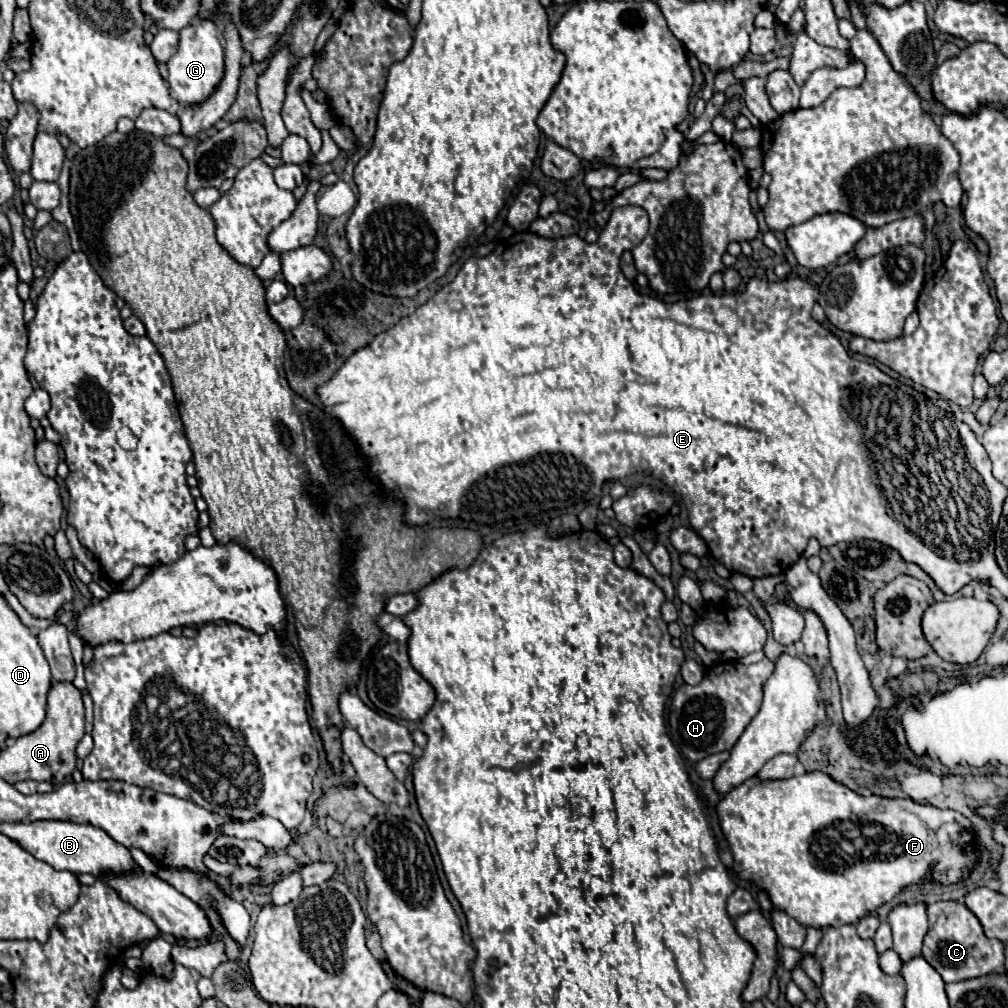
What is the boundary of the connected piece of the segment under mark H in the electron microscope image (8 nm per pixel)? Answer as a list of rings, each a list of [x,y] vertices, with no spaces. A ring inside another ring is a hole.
[[[764,657],[762,661],[758,661],[754,665],[742,665],[740,661],[722,661],[714,667],[710,667],[698,685],[694,685],[694,687],[682,685],[674,693],[670,715],[668,715],[670,737],[672,737],[674,745],[678,747],[678,751],[688,761],[694,761],[694,763],[708,755],[714,755],[720,751],[730,751],[736,745],[736,741],[740,739],[740,735],[744,733],[744,729],[748,727],[748,723],[752,721],[752,717],[758,713],[760,703],[762,703],[762,685],[772,675],[772,671],[774,671],[774,663],[768,657]]]

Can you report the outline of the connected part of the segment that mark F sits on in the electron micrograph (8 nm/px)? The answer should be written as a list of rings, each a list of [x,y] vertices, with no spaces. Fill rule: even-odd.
[[[810,771],[804,773],[800,777],[790,777],[790,779],[782,779],[782,781],[766,781],[760,777],[750,777],[746,779],[742,785],[734,787],[732,791],[728,791],[726,795],[722,795],[722,799],[716,805],[716,813],[720,819],[720,827],[722,833],[730,845],[730,851],[734,855],[734,871],[742,881],[752,883],[758,891],[764,891],[768,895],[768,899],[772,901],[776,911],[784,911],[788,913],[792,919],[796,919],[802,927],[840,927],[846,923],[854,923],[856,919],[872,913],[874,909],[878,909],[882,903],[888,903],[902,887],[910,885],[910,883],[920,883],[926,877],[926,871],[930,865],[934,865],[932,871],[932,879],[942,881],[942,883],[956,883],[964,873],[966,867],[972,865],[974,861],[974,835],[970,829],[970,821],[950,809],[938,809],[932,805],[918,805],[912,799],[882,799],[876,795],[864,797],[858,795],[854,791],[850,791],[848,787],[836,783],[832,777],[828,777],[822,771]]]

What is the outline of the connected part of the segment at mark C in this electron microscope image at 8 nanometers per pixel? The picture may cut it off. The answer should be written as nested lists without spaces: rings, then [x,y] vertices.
[[[938,901],[928,905],[930,929],[924,937],[922,955],[942,975],[946,983],[972,979],[988,973],[1004,971],[1004,943],[988,939],[982,931],[980,921],[960,901]]]

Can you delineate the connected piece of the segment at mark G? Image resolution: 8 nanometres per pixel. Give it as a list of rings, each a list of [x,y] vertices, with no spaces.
[[[198,19],[180,29],[180,45],[176,55],[168,61],[168,73],[170,95],[184,107],[204,101],[216,89],[224,75],[224,47],[220,31],[212,19]]]

